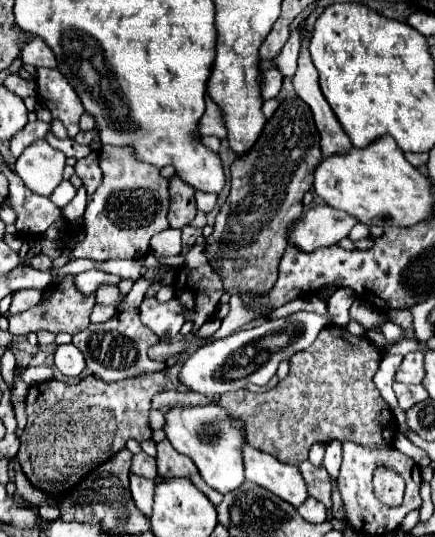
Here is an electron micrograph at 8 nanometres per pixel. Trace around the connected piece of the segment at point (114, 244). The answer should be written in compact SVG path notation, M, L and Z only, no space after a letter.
M104 145L98 155L102 185L86 203L86 239L80 245L68 245L64 253L53 260L52 269L58 269L78 257L88 257L96 261L140 259L150 251L150 239L156 233L168 229L168 179L160 177L154 165L136 161L136 157L132 157L132 149Z

